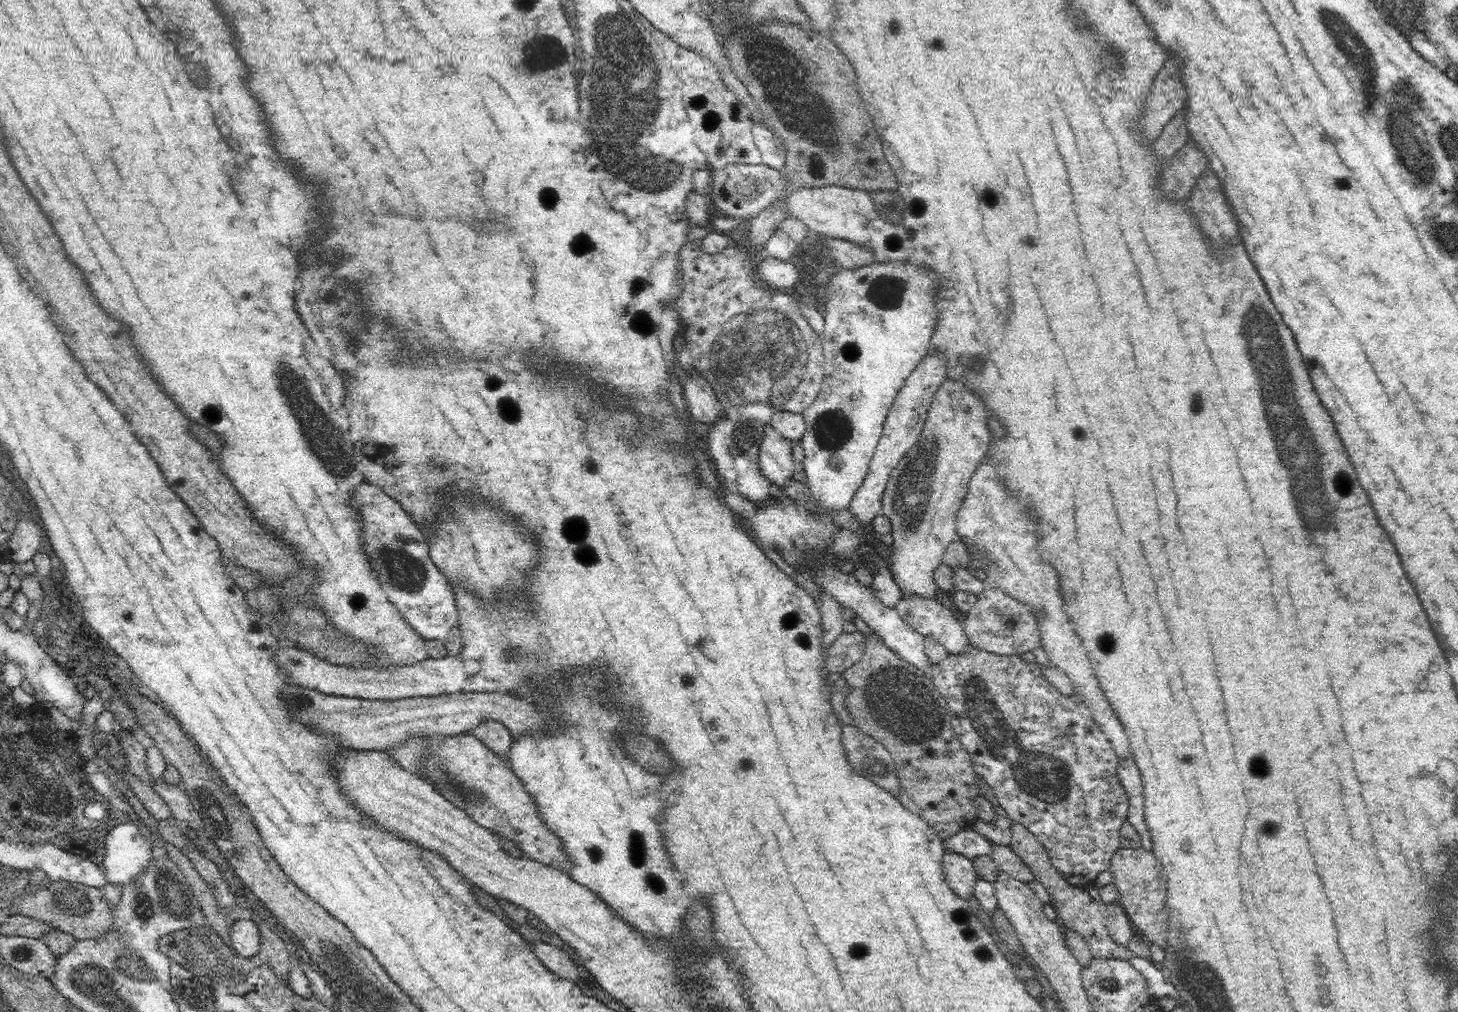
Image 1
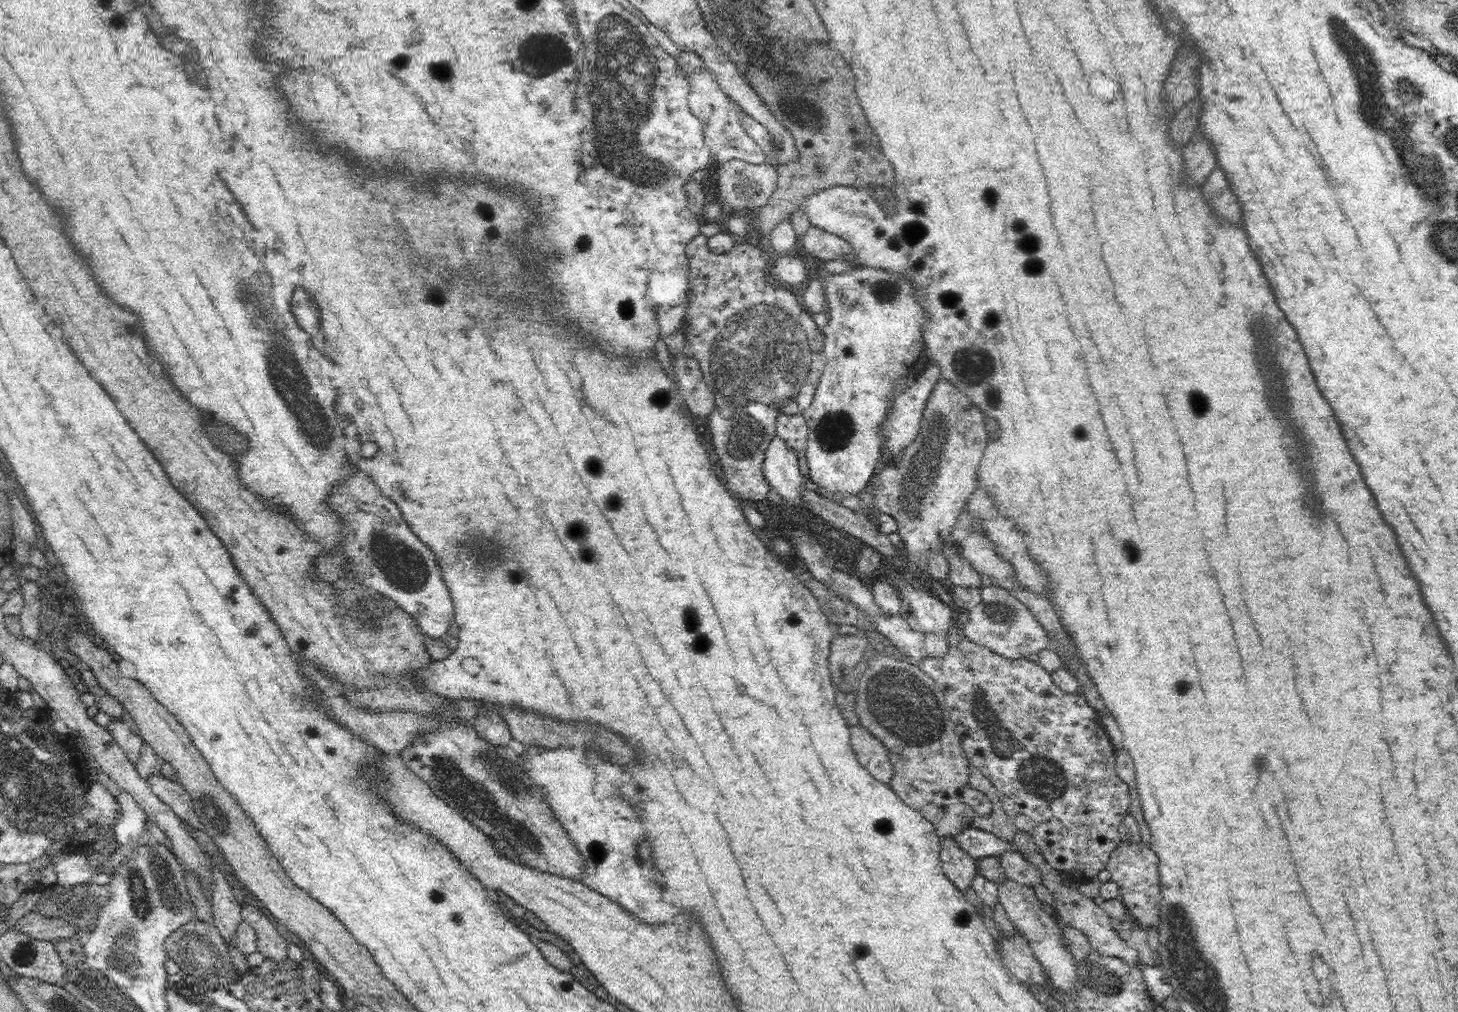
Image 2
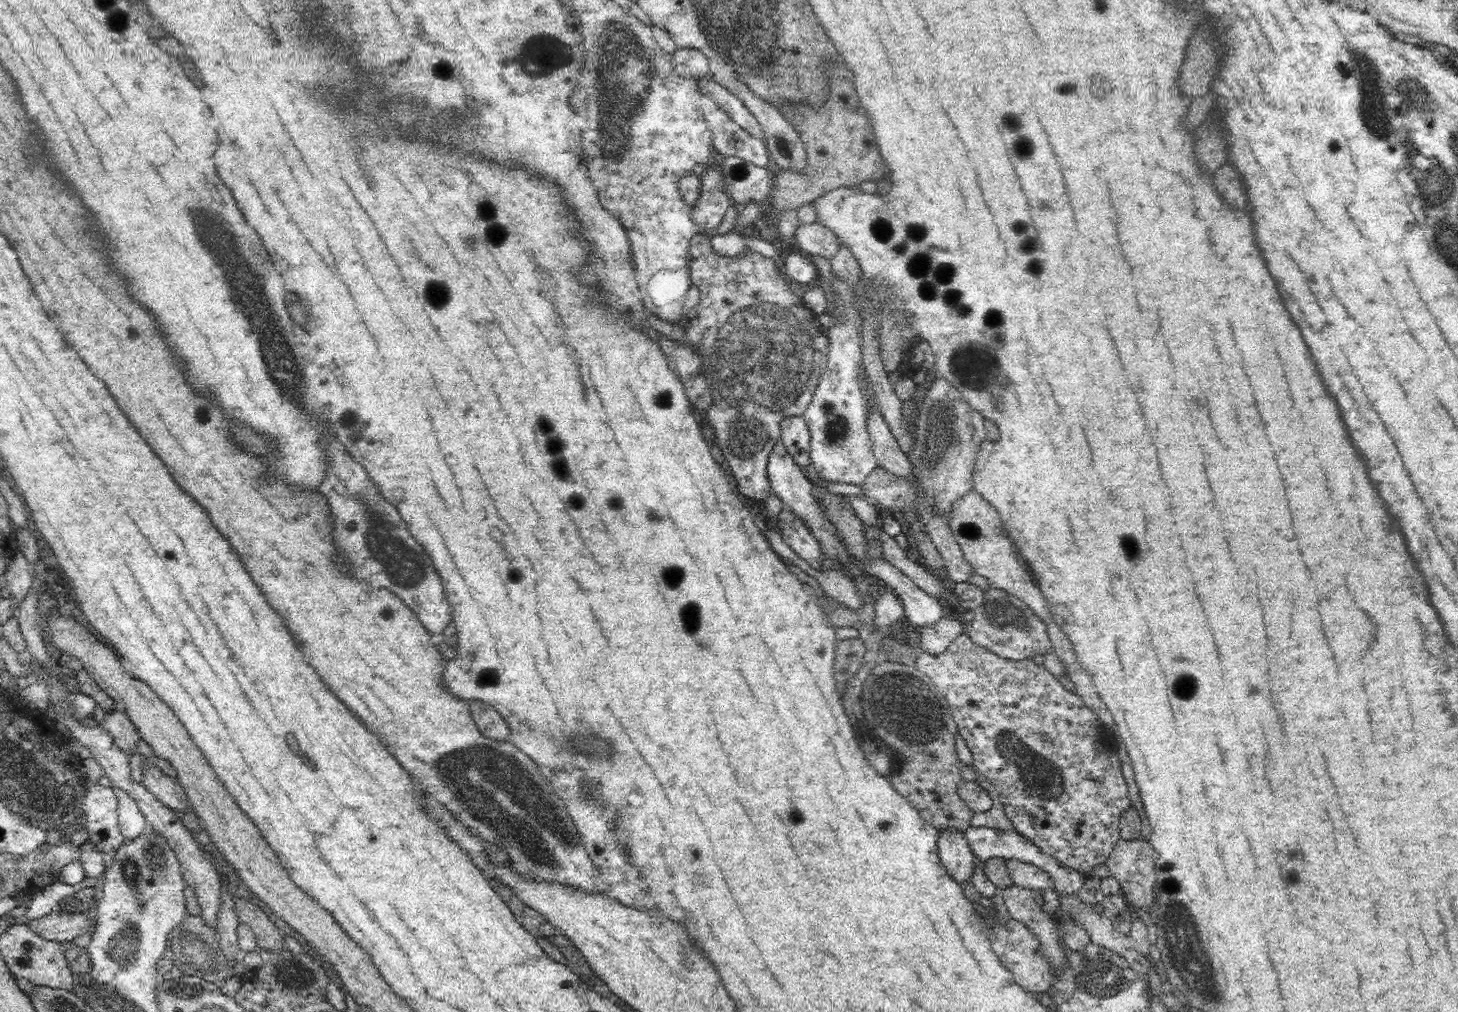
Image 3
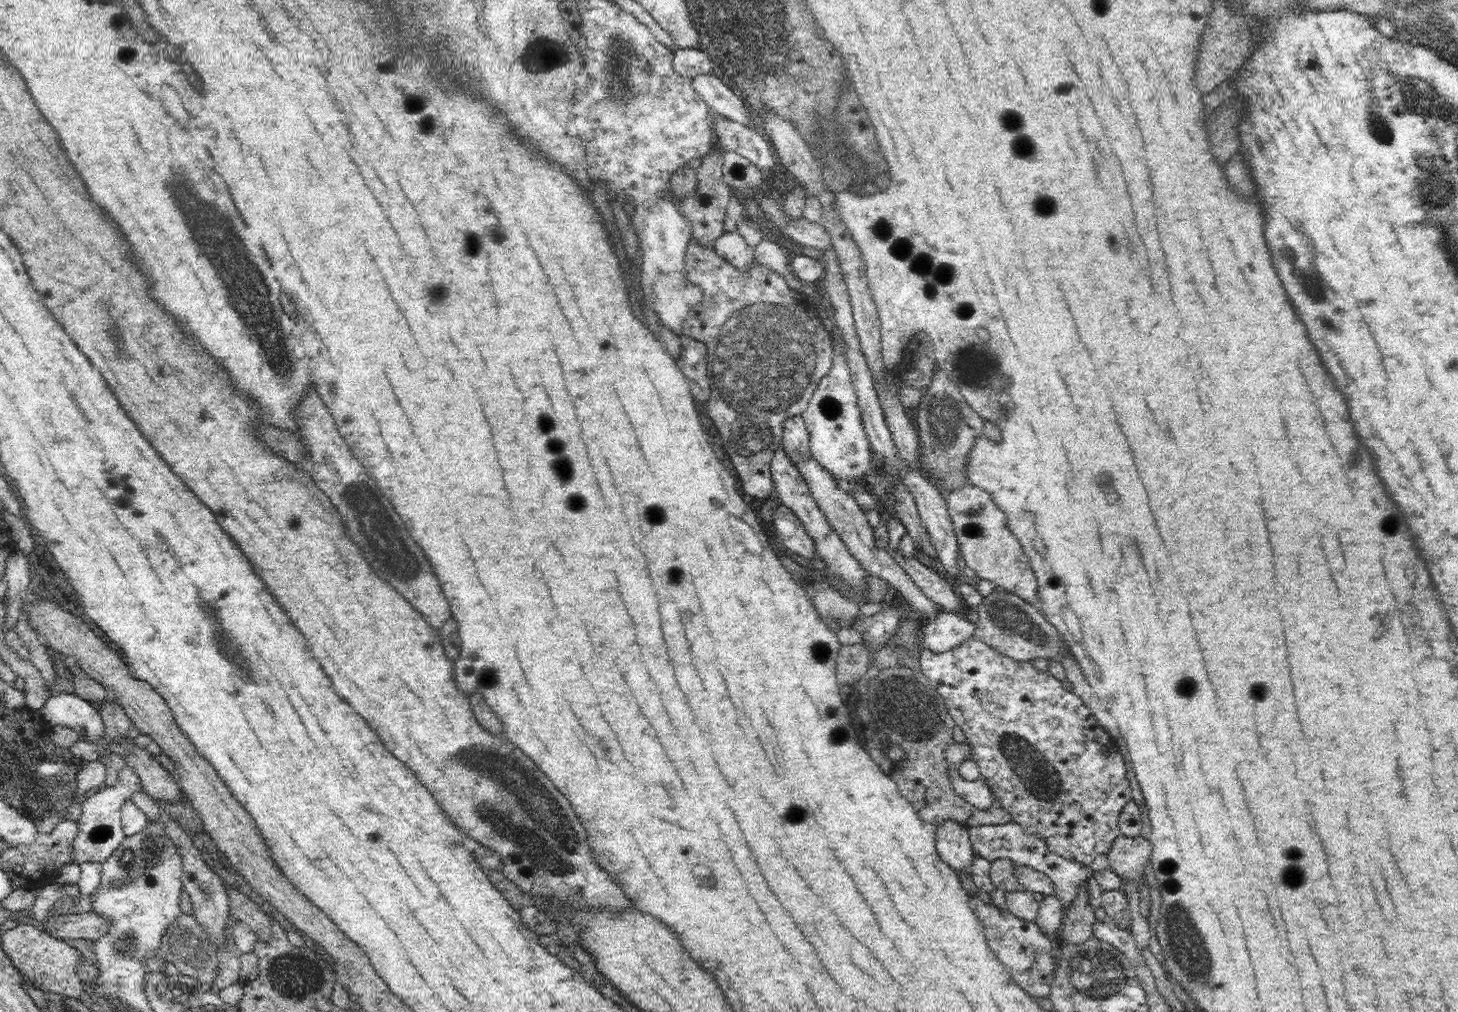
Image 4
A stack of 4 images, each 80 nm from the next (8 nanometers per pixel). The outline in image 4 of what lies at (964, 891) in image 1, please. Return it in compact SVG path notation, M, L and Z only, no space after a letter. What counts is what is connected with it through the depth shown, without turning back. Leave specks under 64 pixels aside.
M945 820L936 830L936 848L942 861L958 874L969 872L976 852L967 826L956 823L956 820Z

